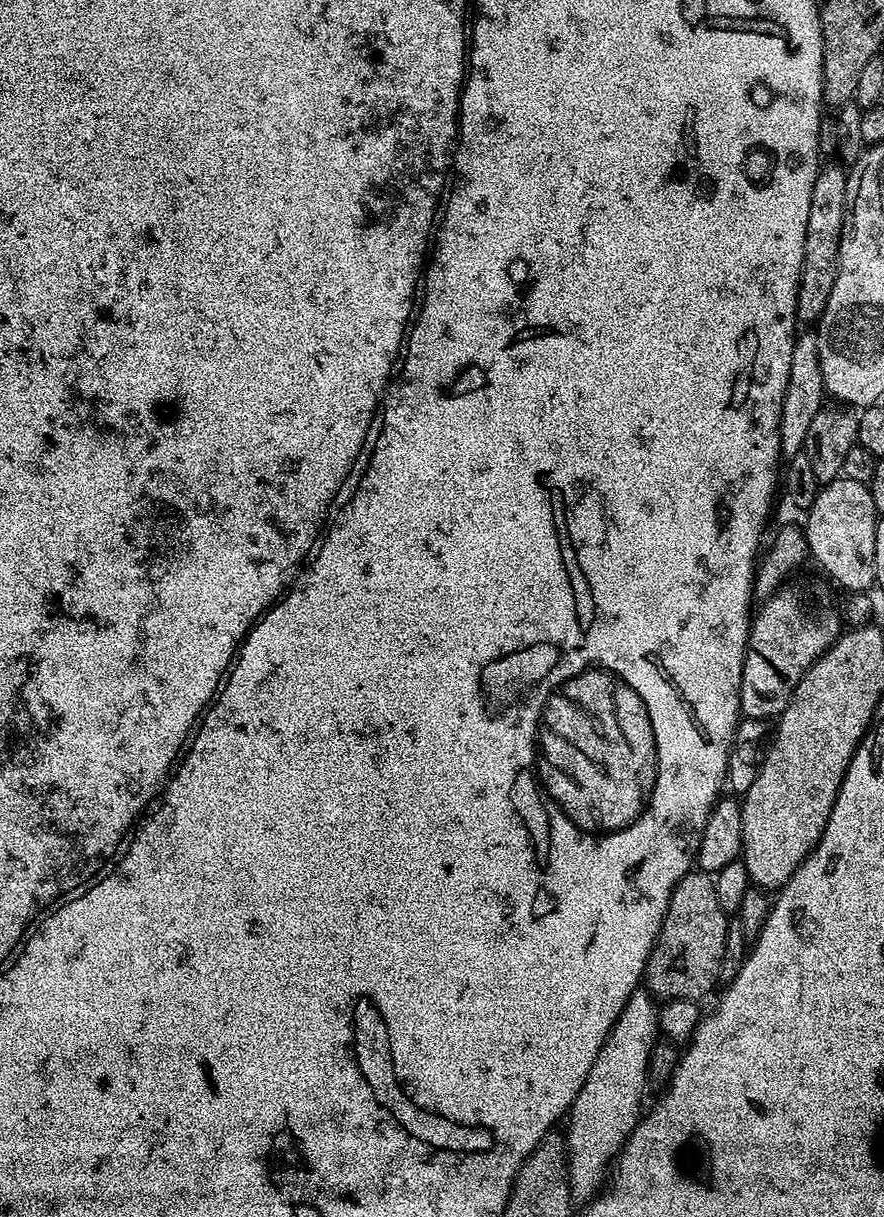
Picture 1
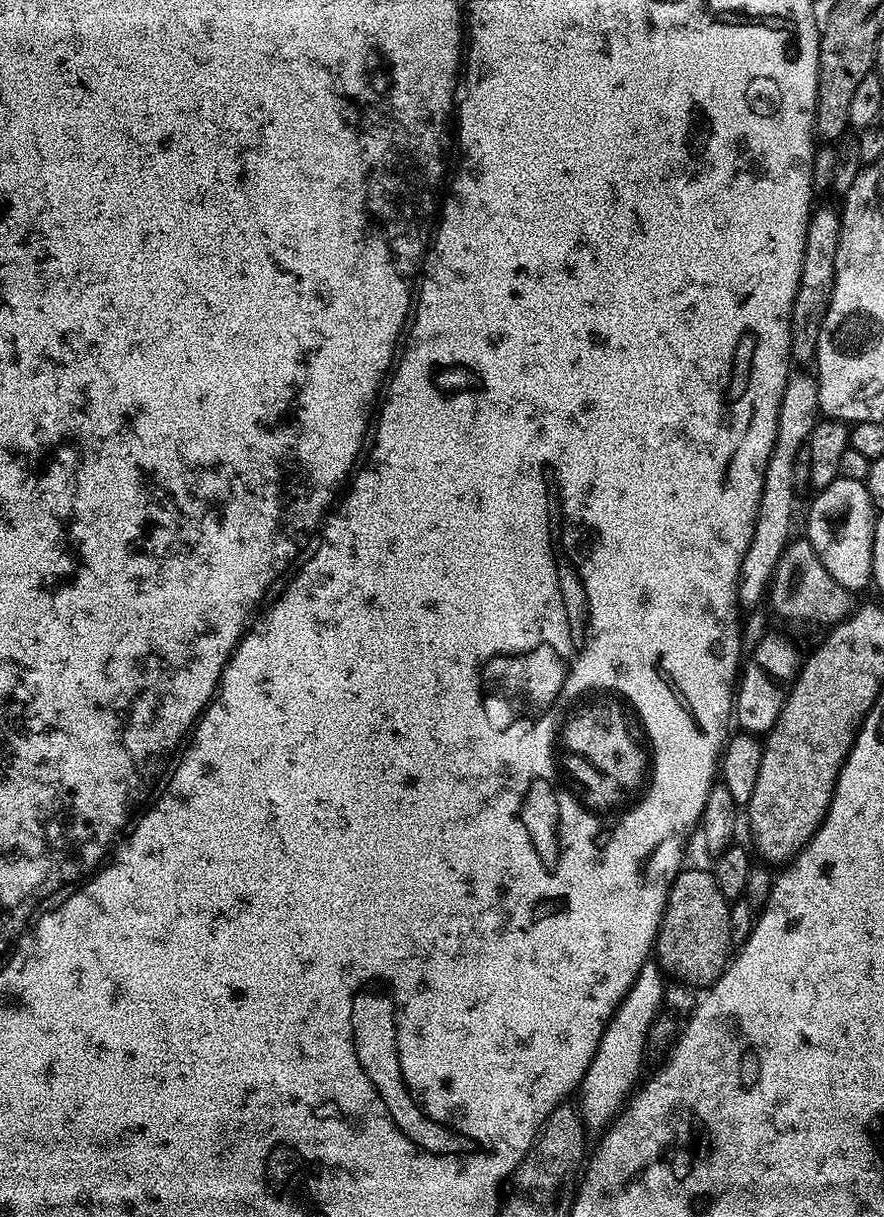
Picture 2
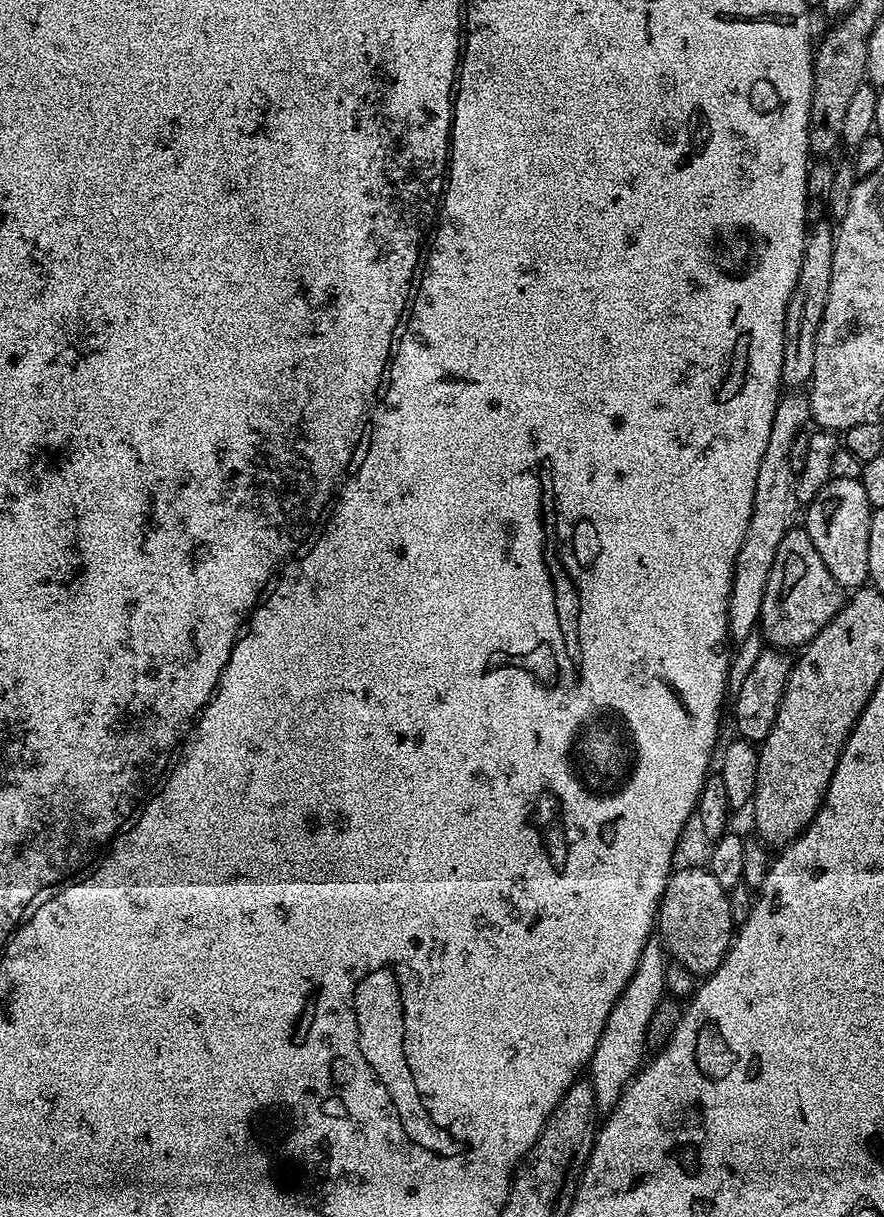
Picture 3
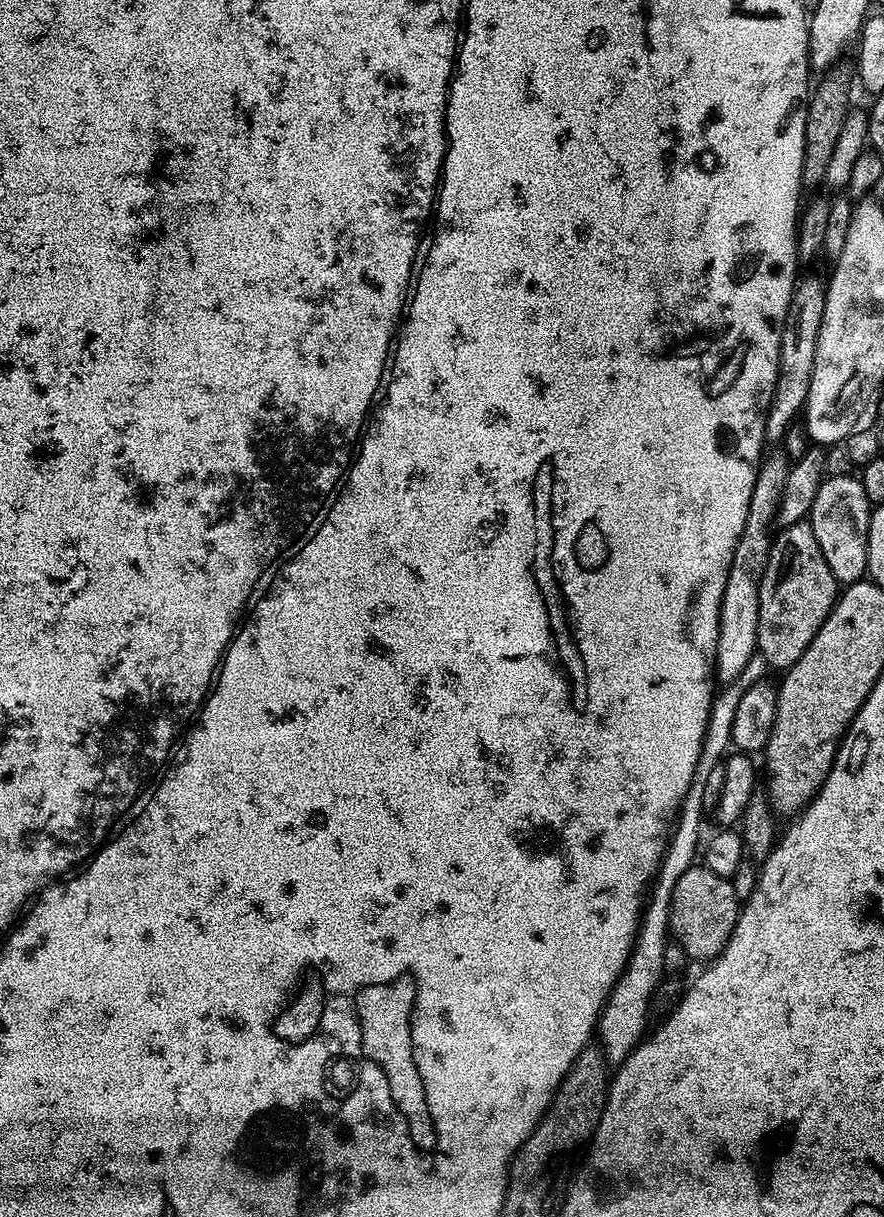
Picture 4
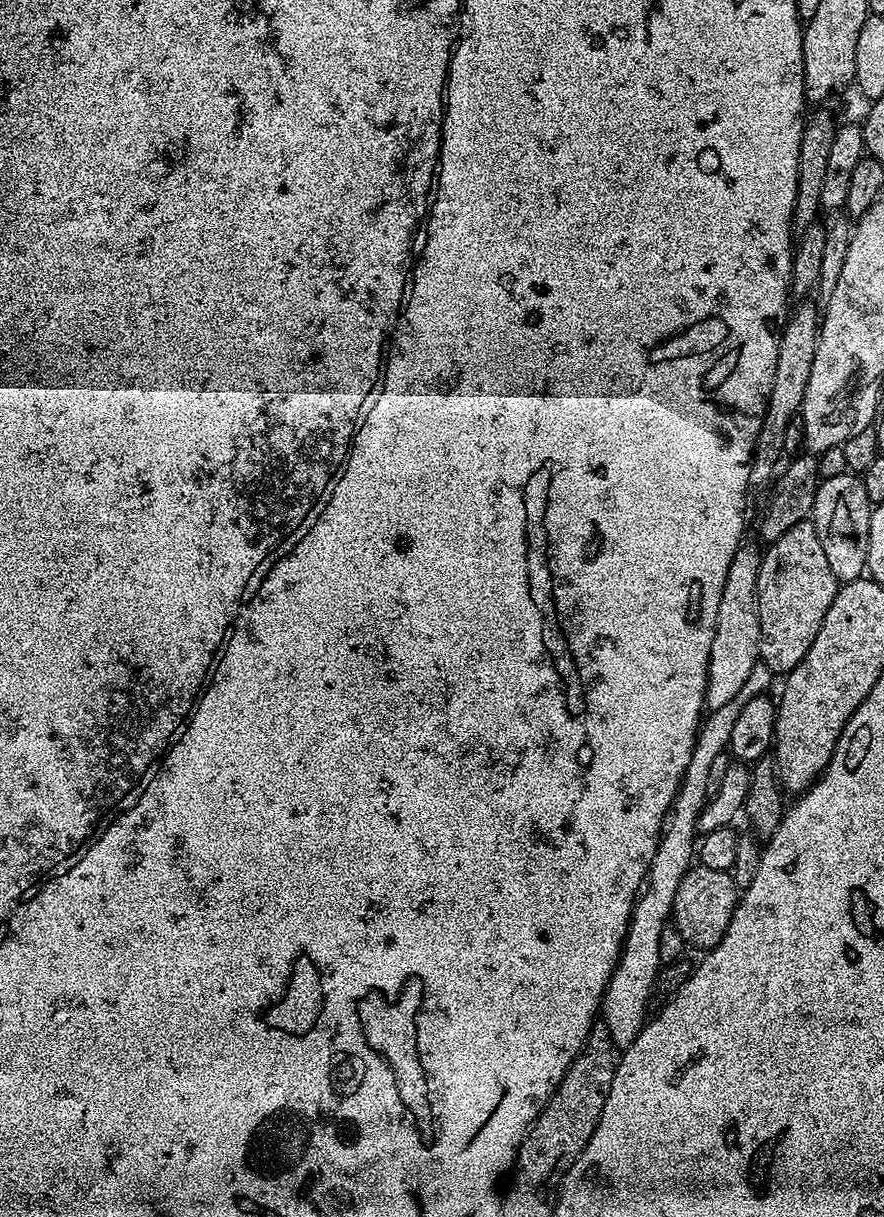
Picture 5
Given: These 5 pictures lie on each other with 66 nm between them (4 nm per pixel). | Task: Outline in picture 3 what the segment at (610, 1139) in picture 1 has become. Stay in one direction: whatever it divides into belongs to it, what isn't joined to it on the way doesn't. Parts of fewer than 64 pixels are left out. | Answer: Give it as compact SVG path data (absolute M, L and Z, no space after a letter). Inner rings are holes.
M650 938L644 947L642 958L636 967L636 973L630 978L628 985L622 990L614 1010L610 1010L610 1018L604 1027L602 1038L592 1055L590 1065L590 1083L596 1095L595 1107L610 1110L620 1101L628 1081L636 1075L646 1060L646 1030L650 1018L660 1000L666 996L664 972L666 953L659 939Z

